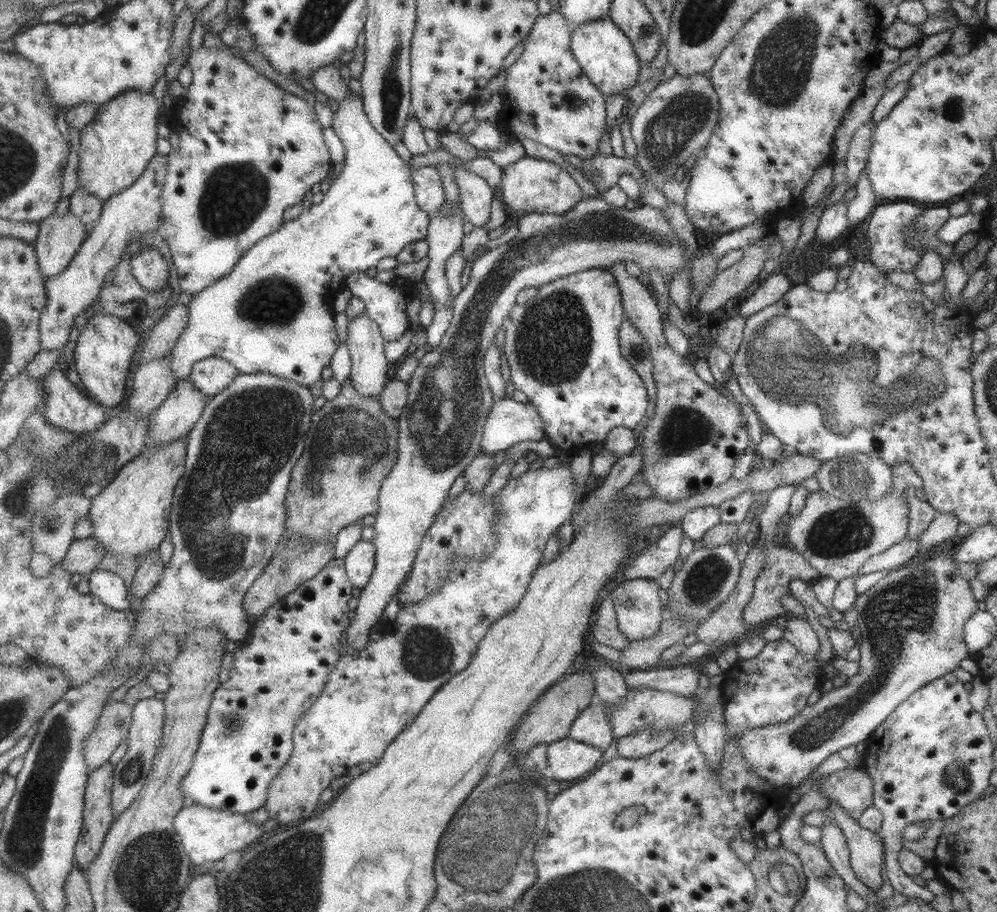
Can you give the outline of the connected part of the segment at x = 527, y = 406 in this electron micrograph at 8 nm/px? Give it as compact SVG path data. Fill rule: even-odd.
M511 397L496 400L484 430L481 452L495 455L509 450L521 441L547 438L538 406L526 401L516 402Z

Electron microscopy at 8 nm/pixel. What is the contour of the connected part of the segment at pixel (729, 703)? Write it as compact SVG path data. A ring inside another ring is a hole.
M785 639L770 640L765 643L761 652L748 659L737 660L724 672L724 677L719 684L724 702L724 724L726 734L734 736L746 728L757 728L787 722L793 718L805 705L807 697L813 690L819 690L820 682L824 678L817 656L806 657Z

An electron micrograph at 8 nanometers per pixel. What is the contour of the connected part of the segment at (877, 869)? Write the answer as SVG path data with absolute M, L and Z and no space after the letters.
M831 803L829 806L823 805L823 807L810 810L801 816L801 824L813 827L819 827L823 823L823 817L829 817L833 819L833 823L841 829L843 836L846 838L849 850L849 864L853 869L855 876L860 879L863 884L866 884L870 889L877 890L881 884L881 869L883 868L883 853L884 845L880 840L877 832L866 830L857 824L856 821L849 818L845 813L845 810L841 809L837 803Z

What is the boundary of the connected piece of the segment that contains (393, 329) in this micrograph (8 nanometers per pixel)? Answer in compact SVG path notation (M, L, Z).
M367 272L353 273L346 278L346 286L353 295L365 301L366 314L379 324L387 342L400 340L411 328L407 318L407 301L415 297L413 285L414 283L409 282L409 286L401 291L401 289L392 288L390 283L375 280L375 277L369 276Z

